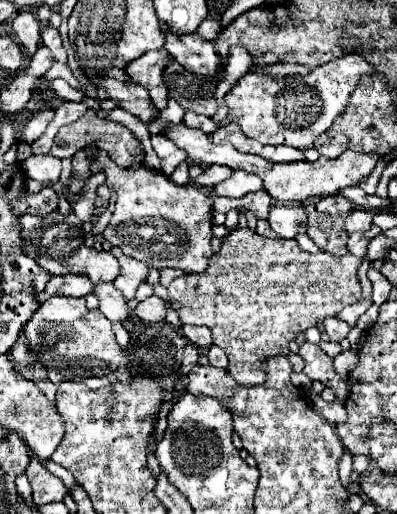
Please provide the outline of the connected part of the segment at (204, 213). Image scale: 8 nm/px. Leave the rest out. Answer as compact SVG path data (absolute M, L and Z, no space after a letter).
M82 149L72 157L72 183L70 191L80 191L84 183L94 175L90 167L94 163L108 163L104 167L106 183L118 193L112 219L104 229L102 237L122 249L124 255L134 257L138 261L148 263L150 267L164 269L182 269L184 273L204 273L212 249L212 199L198 189L180 187L172 183L162 173L146 167L146 165L132 165L128 169L118 167L116 163L108 161L108 153L98 151L94 159L88 157L88 151Z

